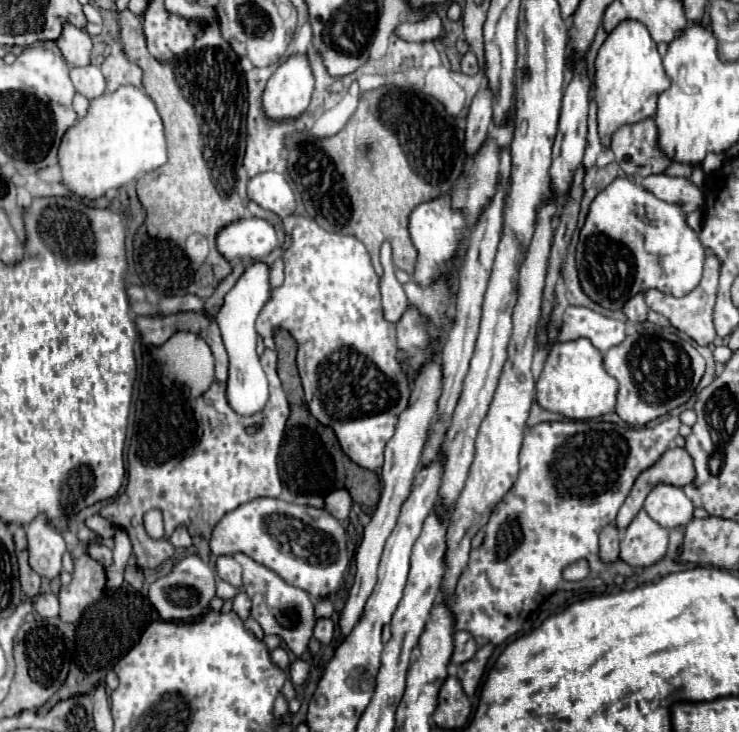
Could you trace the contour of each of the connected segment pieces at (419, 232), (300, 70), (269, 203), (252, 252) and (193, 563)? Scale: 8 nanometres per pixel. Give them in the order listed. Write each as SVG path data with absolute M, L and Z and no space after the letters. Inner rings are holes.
M437 197L413 209L413 213L409 215L409 235L417 249L417 263L411 277L413 281L417 281L417 285L429 285L429 281L433 281L437 273L449 273L445 265L459 255L459 243L465 235L465 229L465 215L463 211L451 207L449 197Z
M291 55L271 75L263 93L263 109L271 119L295 119L299 117L311 99L315 77L307 55Z
M267 171L251 177L247 183L247 197L259 203L263 209L287 217L295 211L295 195L283 173Z
M259 217L225 225L217 233L217 249L227 259L261 259L277 247L275 227Z
M195 553L179 559L167 575L159 577L157 581L153 581L149 585L149 601L155 605L161 619L165 619L165 621L193 619L207 609L207 605L213 597L215 597L215 573Z

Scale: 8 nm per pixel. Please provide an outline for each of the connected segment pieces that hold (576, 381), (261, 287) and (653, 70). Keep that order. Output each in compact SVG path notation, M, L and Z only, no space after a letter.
M589 339L555 343L549 349L543 373L537 379L537 403L543 409L559 413L567 419L585 421L611 413L615 409L615 395L617 381L603 369L603 357Z
M255 263L251 265L241 279L237 281L237 285L225 295L225 303L221 307L221 311L217 313L215 321L221 329L223 335L223 343L225 349L229 353L229 381L227 381L227 401L233 407L233 411L237 411L239 415L255 415L259 413L265 403L267 403L267 377L263 373L263 367L259 363L257 351L255 351L255 339L257 339L257 331L255 331L255 319L261 311L261 307L265 305L265 301L269 299L269 267L265 263Z
M623 21L617 25L601 45L595 59L595 101L597 101L597 121L599 137L607 149L611 135L627 123L643 121L655 115L657 97L669 89L669 79L665 75L657 43L649 35L647 27L639 21Z

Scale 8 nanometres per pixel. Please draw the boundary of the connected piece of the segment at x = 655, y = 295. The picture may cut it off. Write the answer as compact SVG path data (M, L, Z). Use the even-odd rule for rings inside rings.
M709 251L707 253L707 259L705 259L705 271L703 271L703 277L701 277L701 283L691 291L687 293L685 297L673 297L673 295L665 295L657 289L649 289L645 293L645 301L649 305L649 309L665 315L671 325L683 333L687 333L693 341L697 341L699 345L711 345L713 339L717 337L715 333L715 325L713 325L713 307L715 307L715 297L717 297L717 279L719 279L719 261L717 257Z

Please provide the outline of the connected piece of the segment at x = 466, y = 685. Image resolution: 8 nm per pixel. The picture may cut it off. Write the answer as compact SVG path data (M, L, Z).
M483 645L479 647L479 651L475 653L473 659L461 663L457 667L457 677L463 685L463 691L467 695L473 695L481 677L483 677L483 671L485 671L485 665L487 665L487 659L491 657L491 651L493 651L493 645Z

